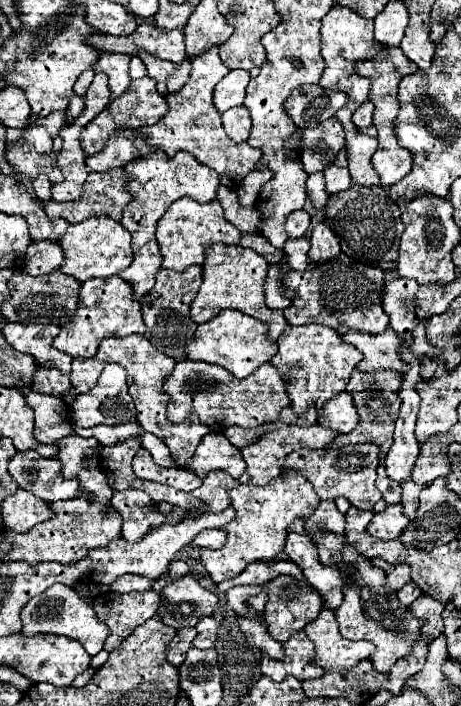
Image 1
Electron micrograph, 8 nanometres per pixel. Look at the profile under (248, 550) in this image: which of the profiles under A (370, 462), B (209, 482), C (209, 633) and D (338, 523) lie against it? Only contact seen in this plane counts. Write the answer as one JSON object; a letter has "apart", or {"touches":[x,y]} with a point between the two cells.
{"A":{"touches":[304,478]},"B":{"touches":[229,490]},"C":"apart","D":{"touches":[314,511]}}

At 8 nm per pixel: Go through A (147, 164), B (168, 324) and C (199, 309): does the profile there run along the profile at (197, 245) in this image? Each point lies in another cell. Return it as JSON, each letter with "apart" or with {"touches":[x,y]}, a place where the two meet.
{"A":{"touches":[164,213]},"B":{"touches":[181,271]},"C":{"touches":[217,244]}}

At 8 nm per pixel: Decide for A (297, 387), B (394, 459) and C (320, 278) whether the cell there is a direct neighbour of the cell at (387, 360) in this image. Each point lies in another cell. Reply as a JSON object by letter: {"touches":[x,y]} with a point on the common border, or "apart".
{"A":{"touches":[356,348]},"B":{"touches":[405,361]},"C":{"touches":[366,332]}}

